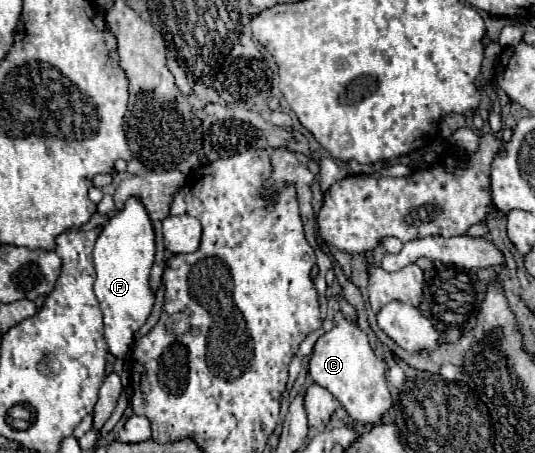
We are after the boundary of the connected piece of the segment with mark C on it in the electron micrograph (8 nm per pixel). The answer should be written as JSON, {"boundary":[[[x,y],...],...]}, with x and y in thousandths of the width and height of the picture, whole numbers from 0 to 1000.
{"boundary":[[[636,689],[628,693],[628,720],[591,751],[576,804],[576,830],[594,852],[628,874],[647,909],[658,918],[658,927],[665,927],[669,936],[703,936],[714,927],[718,909],[733,901],[718,817],[721,808],[699,786],[684,737],[665,715],[650,711]]]}

